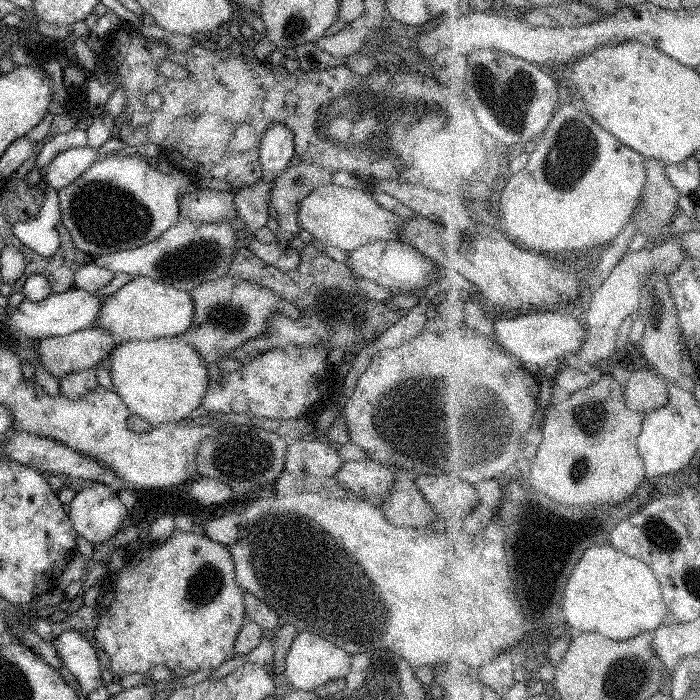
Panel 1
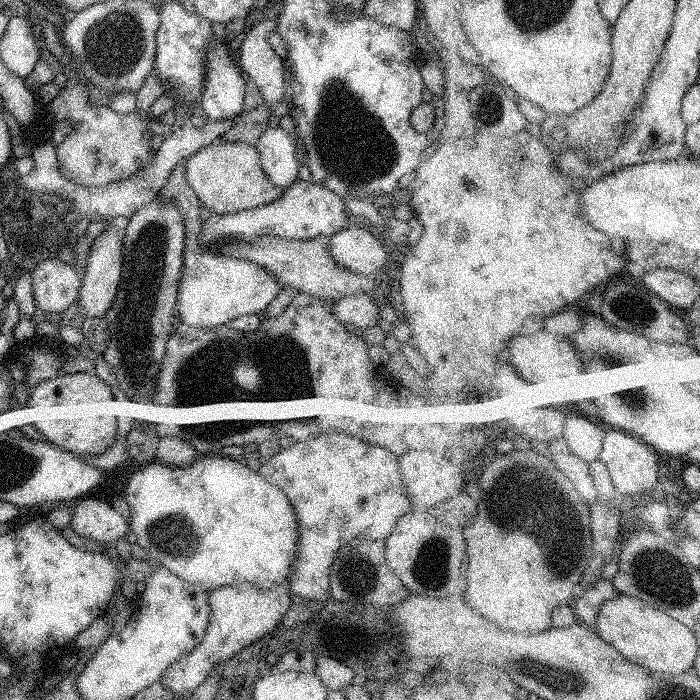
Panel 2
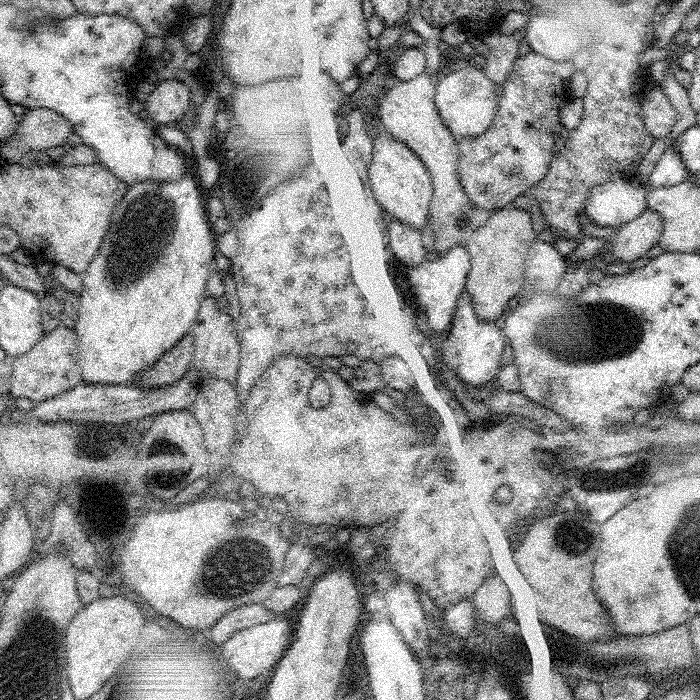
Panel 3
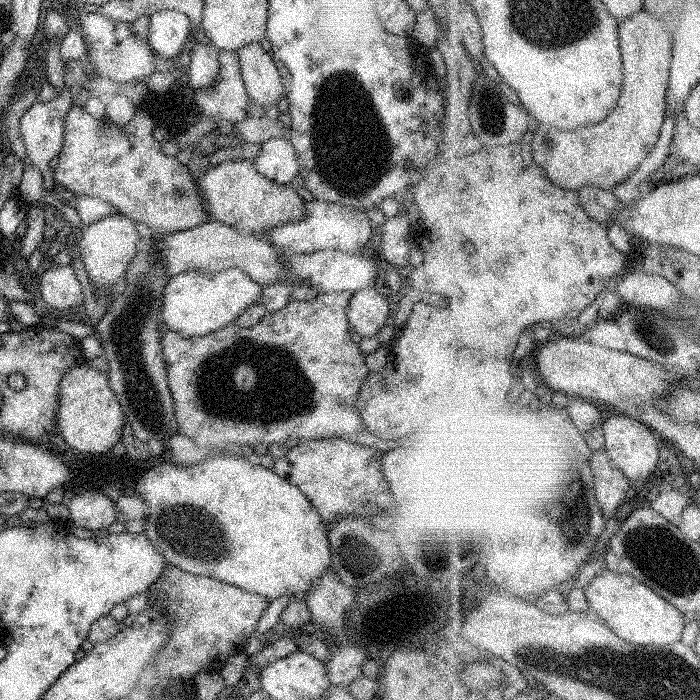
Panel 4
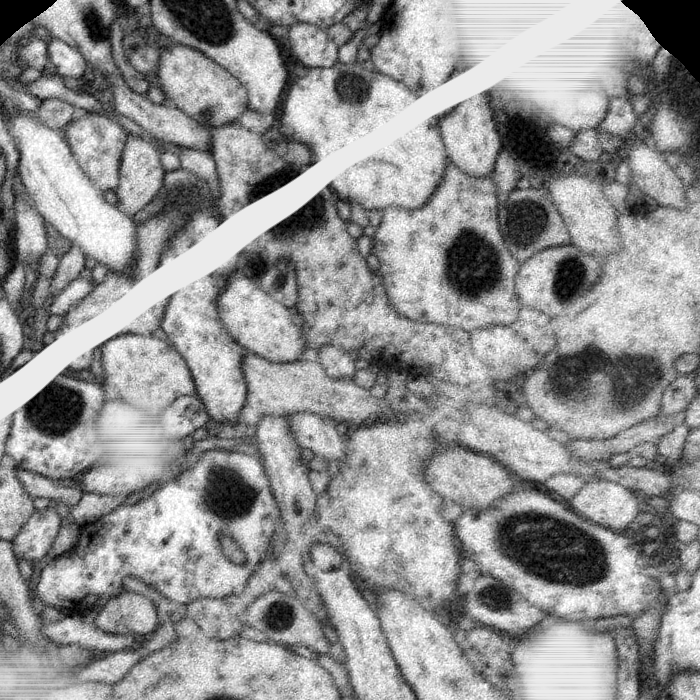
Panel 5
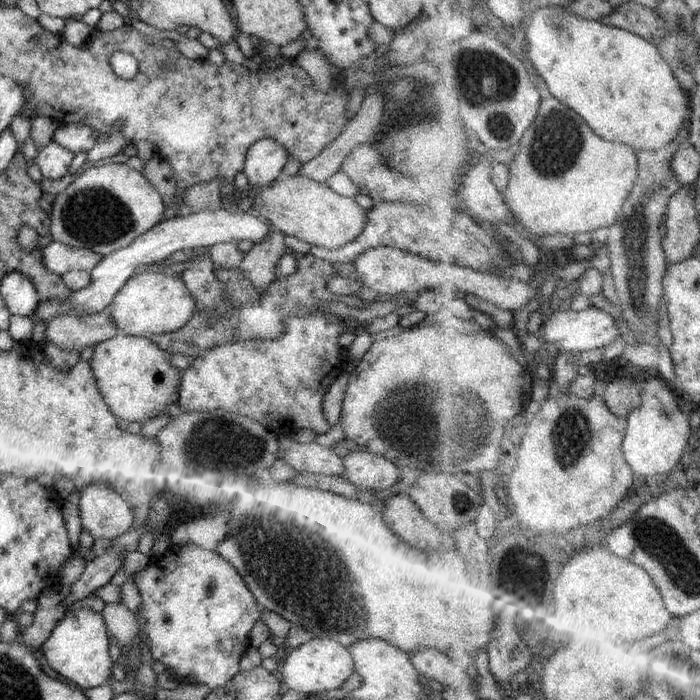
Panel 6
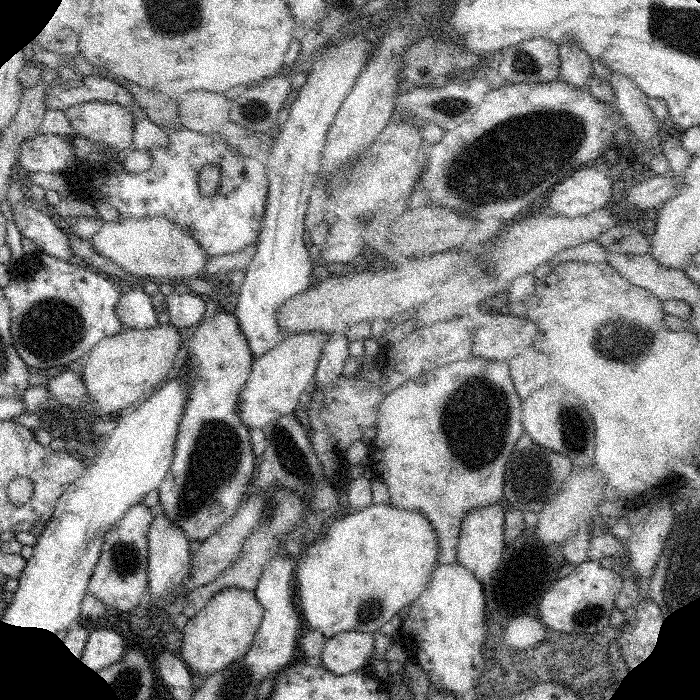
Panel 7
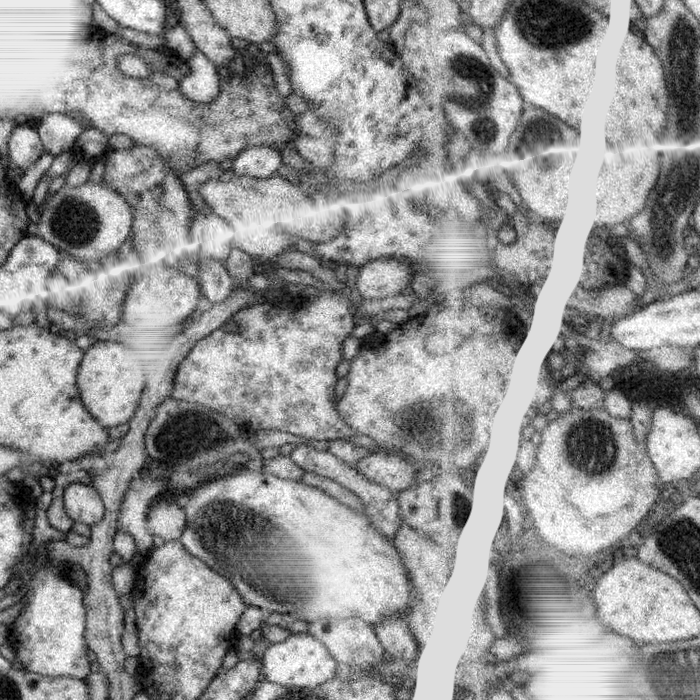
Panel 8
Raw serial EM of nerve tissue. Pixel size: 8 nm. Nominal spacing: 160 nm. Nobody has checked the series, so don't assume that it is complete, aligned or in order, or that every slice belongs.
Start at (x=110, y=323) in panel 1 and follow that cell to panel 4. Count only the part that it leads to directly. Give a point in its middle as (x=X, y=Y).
(x=194, y=303)

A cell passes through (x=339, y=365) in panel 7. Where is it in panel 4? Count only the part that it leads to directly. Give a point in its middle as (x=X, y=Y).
(x=367, y=311)

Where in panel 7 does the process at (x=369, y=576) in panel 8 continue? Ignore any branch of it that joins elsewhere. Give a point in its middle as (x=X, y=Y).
(x=369, y=566)

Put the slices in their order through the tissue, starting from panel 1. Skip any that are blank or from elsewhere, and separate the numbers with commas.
1, 6, 8, 3, 4, 2, 5, 7

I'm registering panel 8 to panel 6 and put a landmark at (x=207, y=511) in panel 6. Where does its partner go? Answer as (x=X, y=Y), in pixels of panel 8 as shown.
(x=190, y=505)

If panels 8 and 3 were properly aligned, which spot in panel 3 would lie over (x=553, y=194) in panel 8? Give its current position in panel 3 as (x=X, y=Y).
(x=518, y=547)

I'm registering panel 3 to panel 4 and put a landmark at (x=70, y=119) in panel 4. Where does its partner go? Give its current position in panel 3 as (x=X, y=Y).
(x=575, y=57)

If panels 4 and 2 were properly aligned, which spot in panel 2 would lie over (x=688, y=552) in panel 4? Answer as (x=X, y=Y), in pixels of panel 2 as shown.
(x=690, y=568)

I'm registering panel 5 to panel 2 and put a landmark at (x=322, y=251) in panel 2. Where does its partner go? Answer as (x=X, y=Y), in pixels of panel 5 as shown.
(x=270, y=391)

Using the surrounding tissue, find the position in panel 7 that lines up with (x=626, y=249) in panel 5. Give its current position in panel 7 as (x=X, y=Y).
(x=625, y=444)

